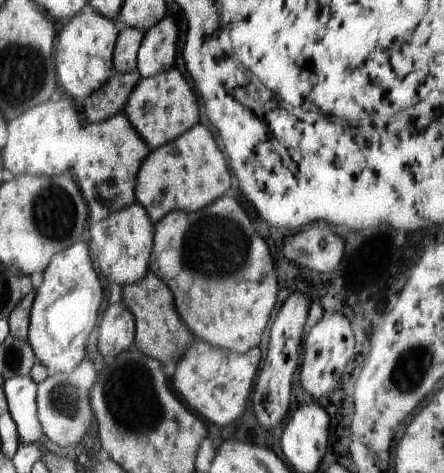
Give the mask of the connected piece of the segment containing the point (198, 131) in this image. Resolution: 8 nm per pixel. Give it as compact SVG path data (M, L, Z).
M197 124L183 135L151 151L137 176L135 186L136 203L149 216L153 225L169 212L181 210L193 213L221 198L231 186L231 174L227 170L225 156L217 148L211 132Z

